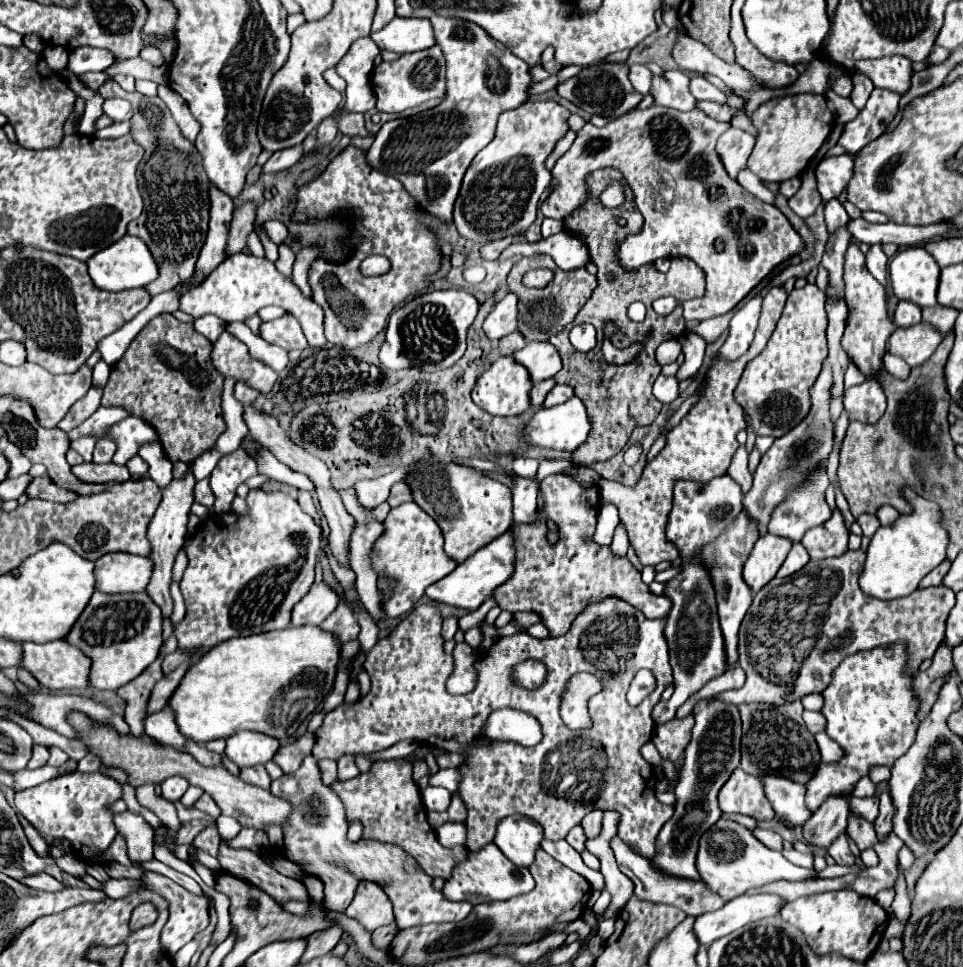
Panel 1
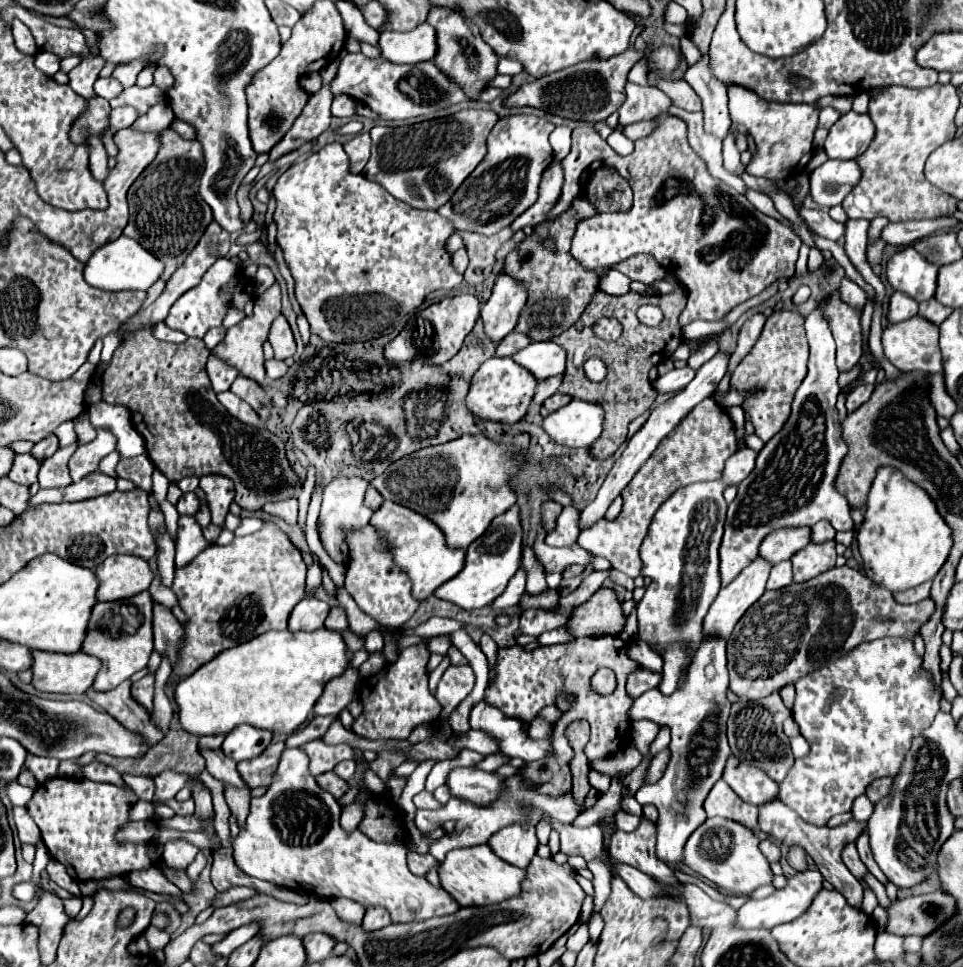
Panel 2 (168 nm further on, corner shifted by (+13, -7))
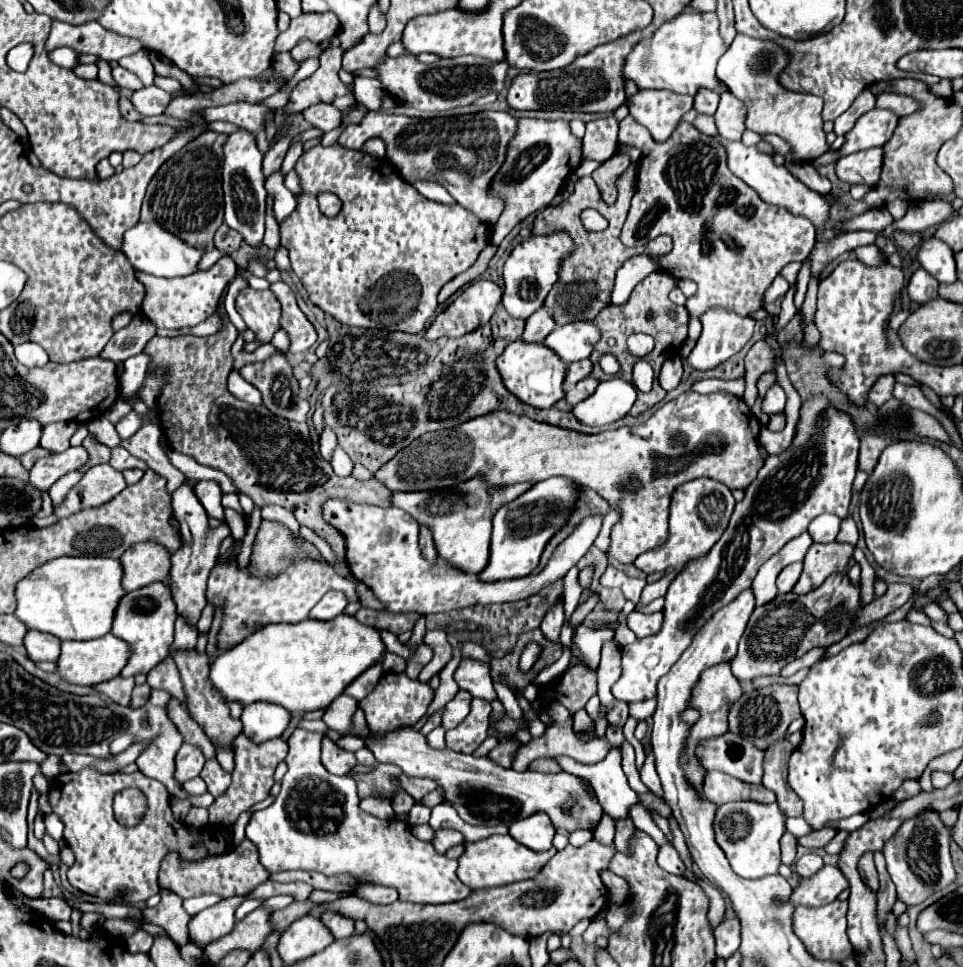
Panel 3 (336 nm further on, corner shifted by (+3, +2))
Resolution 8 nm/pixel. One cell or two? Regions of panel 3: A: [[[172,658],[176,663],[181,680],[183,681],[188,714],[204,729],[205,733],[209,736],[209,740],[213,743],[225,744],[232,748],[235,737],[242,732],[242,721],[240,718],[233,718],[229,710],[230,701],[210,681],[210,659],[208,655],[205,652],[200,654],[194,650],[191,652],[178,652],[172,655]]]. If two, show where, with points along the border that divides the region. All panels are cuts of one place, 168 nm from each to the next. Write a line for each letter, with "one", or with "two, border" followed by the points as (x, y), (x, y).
A: one

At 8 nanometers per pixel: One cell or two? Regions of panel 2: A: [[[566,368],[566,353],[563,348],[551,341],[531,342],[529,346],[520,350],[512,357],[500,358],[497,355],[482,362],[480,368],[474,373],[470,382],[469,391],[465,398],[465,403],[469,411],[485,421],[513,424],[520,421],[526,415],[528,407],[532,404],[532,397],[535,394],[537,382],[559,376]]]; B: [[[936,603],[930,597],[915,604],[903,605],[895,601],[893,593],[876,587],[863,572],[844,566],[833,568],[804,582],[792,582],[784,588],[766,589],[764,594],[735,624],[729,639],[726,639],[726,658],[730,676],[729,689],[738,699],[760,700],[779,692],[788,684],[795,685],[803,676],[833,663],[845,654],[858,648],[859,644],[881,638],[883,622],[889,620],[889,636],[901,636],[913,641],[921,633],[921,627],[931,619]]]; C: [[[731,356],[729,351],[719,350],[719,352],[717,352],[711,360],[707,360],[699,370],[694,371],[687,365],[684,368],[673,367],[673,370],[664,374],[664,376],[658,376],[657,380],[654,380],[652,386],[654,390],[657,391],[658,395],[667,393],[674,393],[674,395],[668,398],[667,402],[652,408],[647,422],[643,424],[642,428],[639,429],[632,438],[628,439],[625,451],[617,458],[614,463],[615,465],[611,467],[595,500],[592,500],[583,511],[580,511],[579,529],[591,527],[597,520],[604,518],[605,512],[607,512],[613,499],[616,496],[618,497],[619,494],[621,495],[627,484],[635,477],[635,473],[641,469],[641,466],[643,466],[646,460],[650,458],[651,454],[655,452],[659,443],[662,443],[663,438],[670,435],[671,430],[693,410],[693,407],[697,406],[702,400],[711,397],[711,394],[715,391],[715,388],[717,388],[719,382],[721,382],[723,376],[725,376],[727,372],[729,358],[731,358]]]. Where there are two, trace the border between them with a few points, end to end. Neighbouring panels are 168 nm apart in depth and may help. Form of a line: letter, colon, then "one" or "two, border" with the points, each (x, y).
A: two, border (512, 357), (515, 362), (524, 367), (538, 380)
B: one
C: two, border (696, 371), (686, 385), (674, 393)

